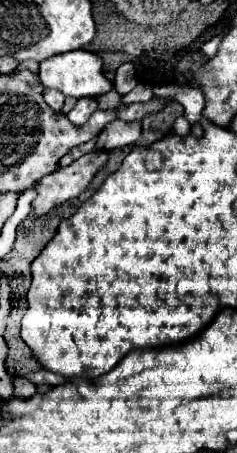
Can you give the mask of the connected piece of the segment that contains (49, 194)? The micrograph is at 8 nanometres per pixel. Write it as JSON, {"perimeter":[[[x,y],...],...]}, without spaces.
{"perimeter":[[[96,150],[96,152],[80,156],[70,166],[64,166],[56,170],[54,174],[44,176],[36,184],[38,196],[32,202],[32,214],[42,216],[50,212],[54,206],[70,198],[76,198],[80,192],[86,190],[92,176],[104,166],[106,160],[108,160],[108,154],[102,150]]]}

